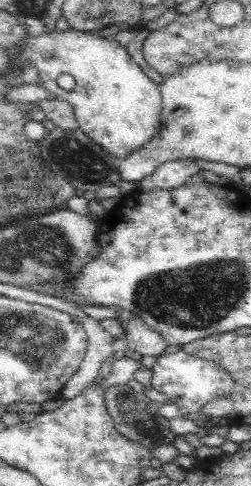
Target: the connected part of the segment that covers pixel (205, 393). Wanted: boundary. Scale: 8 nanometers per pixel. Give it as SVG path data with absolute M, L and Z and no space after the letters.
M182 348L177 352L163 353L157 358L152 367L150 386L159 393L163 393L170 403L178 405L182 416L186 419L198 416L205 421L207 415L200 412L201 408L215 398L229 395L233 388L233 379L215 361L189 354Z

